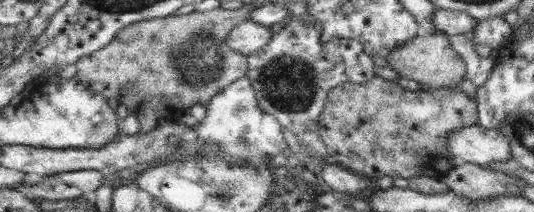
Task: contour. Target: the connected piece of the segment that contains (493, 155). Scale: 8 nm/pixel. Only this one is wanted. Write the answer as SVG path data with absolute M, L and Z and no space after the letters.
M480 124L454 131L450 135L448 148L460 162L483 167L513 158L511 144L504 133L500 129L489 129Z

